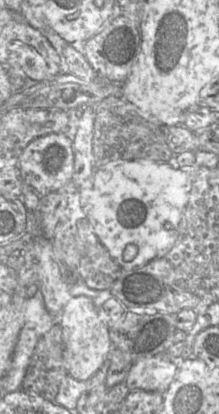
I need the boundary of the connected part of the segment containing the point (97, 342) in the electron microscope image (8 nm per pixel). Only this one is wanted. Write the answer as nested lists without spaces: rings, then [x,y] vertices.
[[[72,297],[60,315],[63,359],[67,373],[74,379],[84,381],[92,377],[108,358],[112,343],[109,330],[103,320],[103,308],[98,310],[90,297]]]

